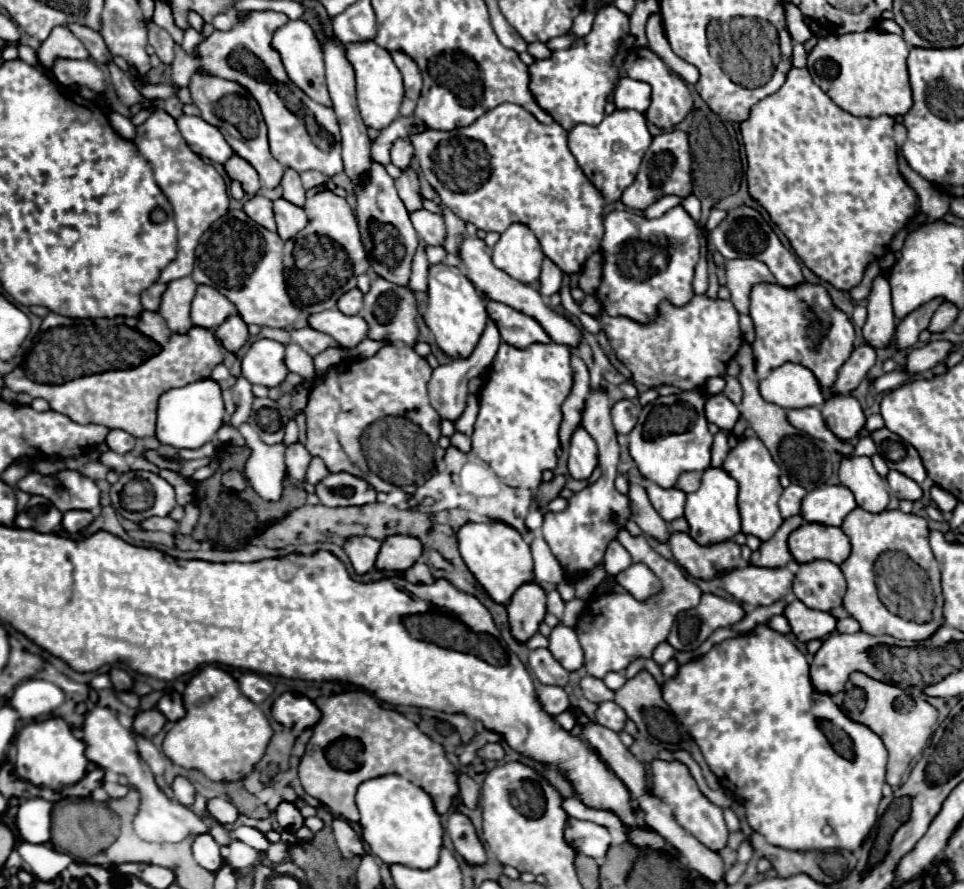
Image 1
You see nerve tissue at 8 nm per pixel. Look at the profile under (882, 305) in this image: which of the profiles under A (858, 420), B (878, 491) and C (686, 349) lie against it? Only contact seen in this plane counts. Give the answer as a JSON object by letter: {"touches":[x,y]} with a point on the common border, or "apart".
{"A":"apart","B":"apart","C":"apart"}

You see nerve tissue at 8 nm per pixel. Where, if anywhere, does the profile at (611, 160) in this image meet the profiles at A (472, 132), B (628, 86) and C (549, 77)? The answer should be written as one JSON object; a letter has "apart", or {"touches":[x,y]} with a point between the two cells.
{"A":{"touches":[583,171]},"B":{"touches":[630,108]},"C":{"touches":[587,124]}}

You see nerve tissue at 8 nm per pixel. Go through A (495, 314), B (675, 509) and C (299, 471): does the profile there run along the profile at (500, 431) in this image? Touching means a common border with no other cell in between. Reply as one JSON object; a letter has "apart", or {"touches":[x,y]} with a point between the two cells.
{"A":{"touches":[526,346]},"B":"apart","C":"apart"}

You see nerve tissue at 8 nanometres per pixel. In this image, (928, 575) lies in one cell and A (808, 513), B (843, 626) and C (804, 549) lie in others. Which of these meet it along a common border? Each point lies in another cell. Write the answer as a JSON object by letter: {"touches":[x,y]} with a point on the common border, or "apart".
{"A":{"touches":[847,514]},"B":{"touches":[856,620]},"C":{"touches":[849,544]}}

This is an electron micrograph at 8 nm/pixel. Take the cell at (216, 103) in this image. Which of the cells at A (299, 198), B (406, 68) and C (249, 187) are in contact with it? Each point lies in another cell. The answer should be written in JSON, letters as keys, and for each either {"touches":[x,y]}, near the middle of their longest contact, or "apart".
{"A":{"touches":[282,176]},"B":"apart","C":{"touches":[251,166]}}

